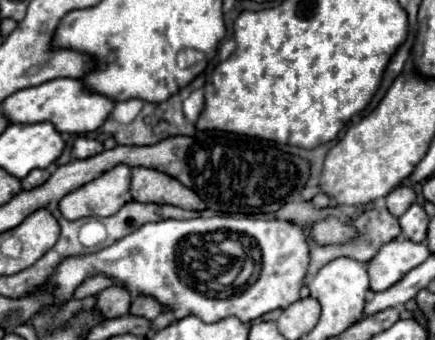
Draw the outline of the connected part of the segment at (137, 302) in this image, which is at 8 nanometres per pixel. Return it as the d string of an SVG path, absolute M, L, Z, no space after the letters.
M137 296L137 298L133 300L133 304L131 304L131 314L133 314L133 316L143 316L143 318L147 318L147 320L151 320L151 322L153 322L161 312L163 312L161 304L159 304L157 300L149 298L149 296Z

